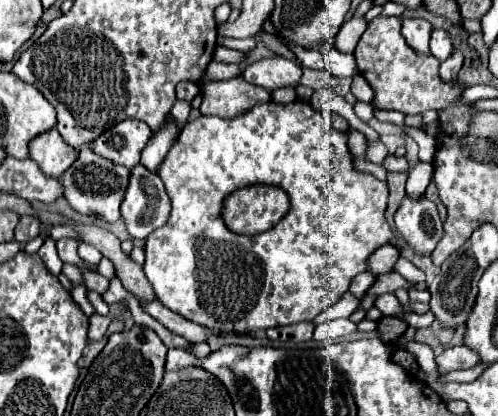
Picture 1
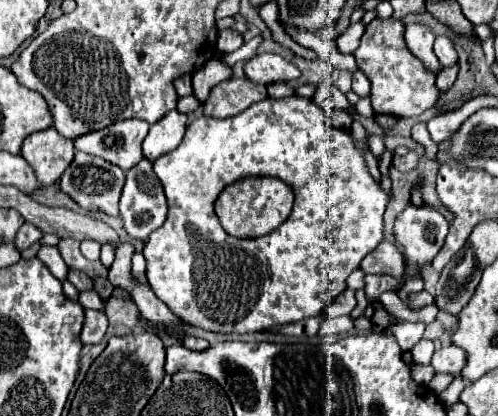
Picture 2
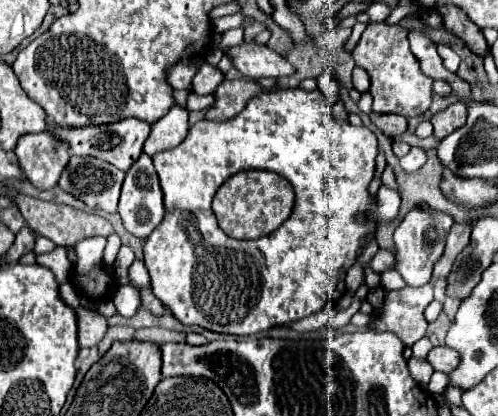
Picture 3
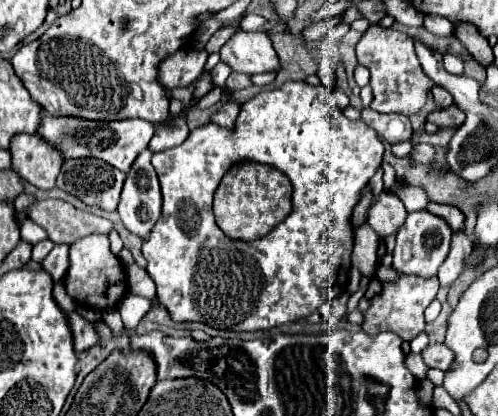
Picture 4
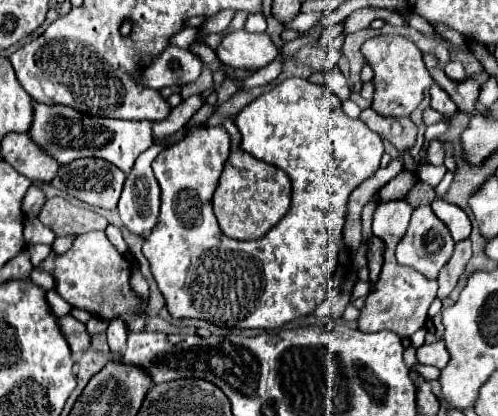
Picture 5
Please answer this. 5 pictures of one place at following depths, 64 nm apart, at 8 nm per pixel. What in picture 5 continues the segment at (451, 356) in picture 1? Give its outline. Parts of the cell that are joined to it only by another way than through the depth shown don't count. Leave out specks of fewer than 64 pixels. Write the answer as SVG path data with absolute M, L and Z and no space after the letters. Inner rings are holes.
M436 340L432 344L422 344L416 352L416 358L420 364L432 364L436 368L444 368L448 364L448 350L442 340Z

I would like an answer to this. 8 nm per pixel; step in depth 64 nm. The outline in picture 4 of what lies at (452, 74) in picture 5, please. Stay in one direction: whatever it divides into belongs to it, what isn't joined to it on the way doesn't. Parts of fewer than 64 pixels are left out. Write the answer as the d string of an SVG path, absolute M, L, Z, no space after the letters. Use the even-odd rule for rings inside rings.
M444 54L444 68L450 74L456 74L456 76L464 74L464 62L458 56L454 56L454 54Z

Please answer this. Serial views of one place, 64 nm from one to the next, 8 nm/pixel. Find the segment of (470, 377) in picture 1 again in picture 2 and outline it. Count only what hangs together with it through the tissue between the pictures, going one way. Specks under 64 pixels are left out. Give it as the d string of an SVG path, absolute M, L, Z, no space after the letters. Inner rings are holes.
M435 374L433 379L428 384L428 388L430 390L433 390L433 392L438 395L448 387L448 385L453 381L453 379L454 377L452 374Z

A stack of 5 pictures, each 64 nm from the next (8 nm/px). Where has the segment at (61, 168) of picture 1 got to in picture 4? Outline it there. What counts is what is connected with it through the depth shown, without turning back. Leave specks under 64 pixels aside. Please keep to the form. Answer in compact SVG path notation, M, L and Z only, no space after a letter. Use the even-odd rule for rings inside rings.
M16 134L12 136L10 148L12 168L30 184L50 190L54 188L58 170L62 166L62 156L54 152L50 144L40 140L36 134Z

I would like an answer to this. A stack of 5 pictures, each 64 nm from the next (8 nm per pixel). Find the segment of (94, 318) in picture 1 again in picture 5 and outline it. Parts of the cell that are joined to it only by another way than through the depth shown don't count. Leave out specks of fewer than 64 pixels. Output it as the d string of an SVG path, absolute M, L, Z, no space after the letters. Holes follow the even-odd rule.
M66 314L66 316L58 318L58 326L60 326L60 330L62 330L62 334L64 334L64 338L66 338L66 342L68 342L68 346L70 346L72 352L84 352L84 350L88 350L90 336L88 336L86 326L82 322L78 322L76 318L72 318L72 316Z

